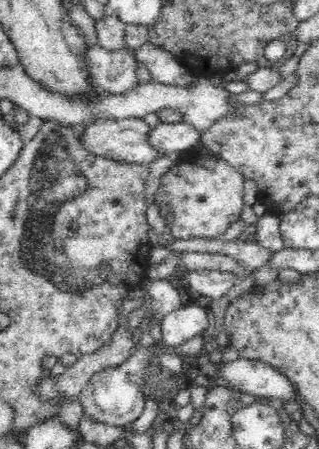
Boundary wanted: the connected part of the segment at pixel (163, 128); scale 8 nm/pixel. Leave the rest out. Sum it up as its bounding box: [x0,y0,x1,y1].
[151,122,202,155]

